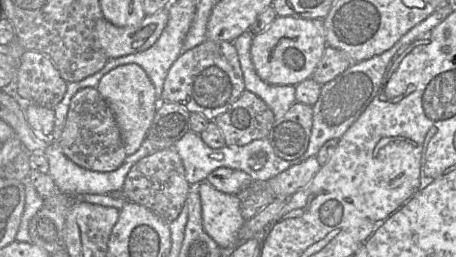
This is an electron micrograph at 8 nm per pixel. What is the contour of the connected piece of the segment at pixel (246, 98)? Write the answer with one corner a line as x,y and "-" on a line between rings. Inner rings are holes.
245,90
232,106
214,121
221,130
227,146
244,146
258,139
267,139
275,116
257,95

